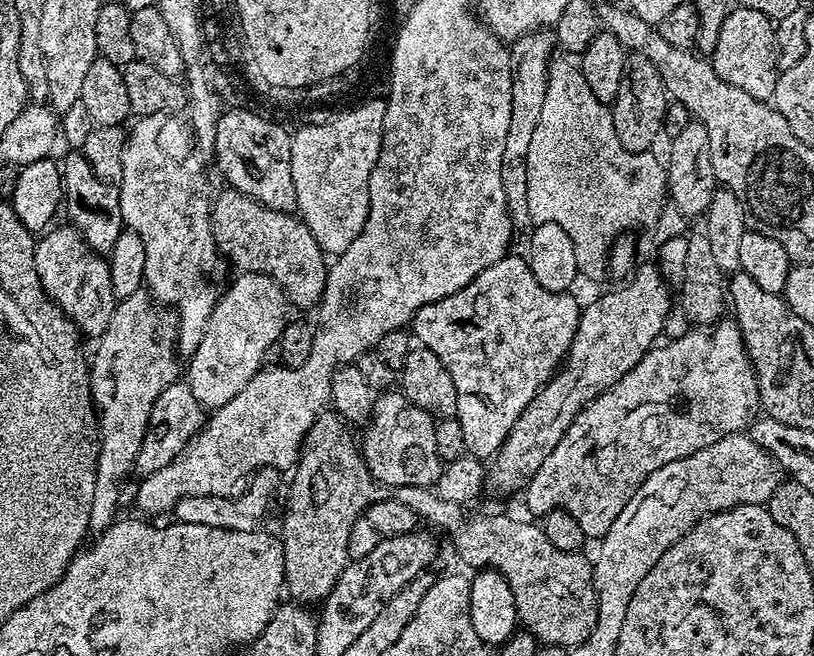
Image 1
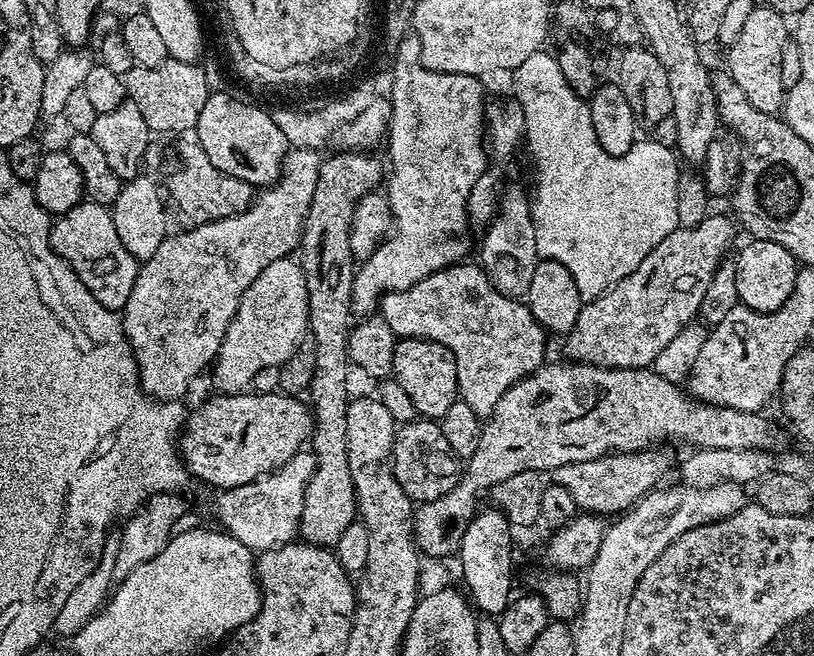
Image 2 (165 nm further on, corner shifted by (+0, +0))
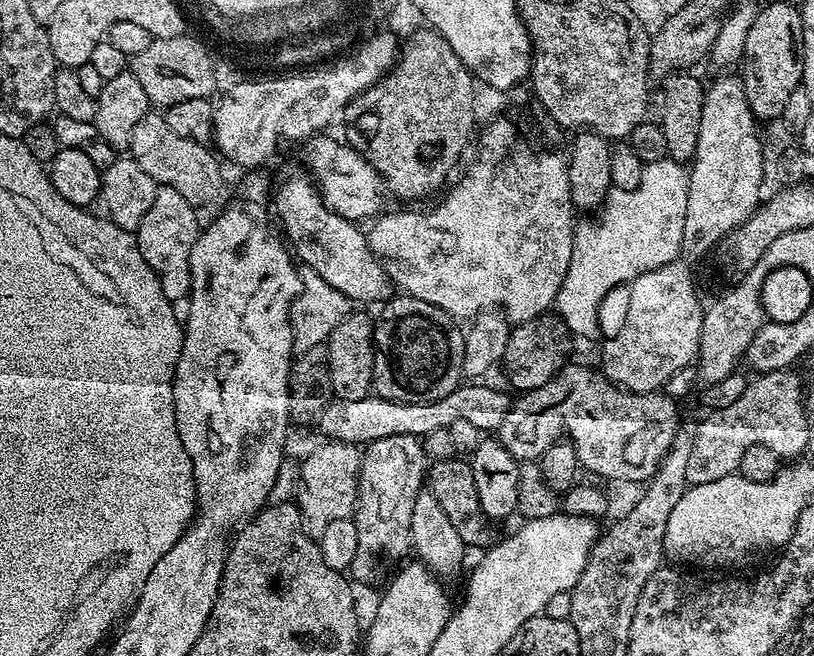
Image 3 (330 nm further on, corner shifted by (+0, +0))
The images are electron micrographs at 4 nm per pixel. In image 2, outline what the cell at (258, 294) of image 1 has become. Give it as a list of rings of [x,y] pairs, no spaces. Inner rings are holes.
[[[285,258],[278,262],[270,262],[258,278],[242,294],[238,302],[238,310],[222,338],[220,353],[217,354],[214,363],[211,365],[212,380],[217,384],[219,391],[224,394],[240,394],[245,391],[244,387],[251,385],[259,372],[268,368],[278,369],[280,365],[287,362],[309,331],[308,321],[308,292],[310,280],[304,277],[304,272],[295,264],[295,259]]]

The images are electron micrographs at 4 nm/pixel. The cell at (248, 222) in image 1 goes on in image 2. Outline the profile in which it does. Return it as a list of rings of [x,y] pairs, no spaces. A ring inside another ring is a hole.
[[[195,142],[181,146],[180,165],[171,172],[166,192],[169,199],[172,198],[176,203],[177,210],[186,219],[192,220],[188,222],[193,225],[209,224],[215,220],[230,218],[243,212],[254,199],[253,185],[242,182],[230,174],[222,174],[222,170],[218,170],[214,162],[206,158],[206,150],[202,150]]]

